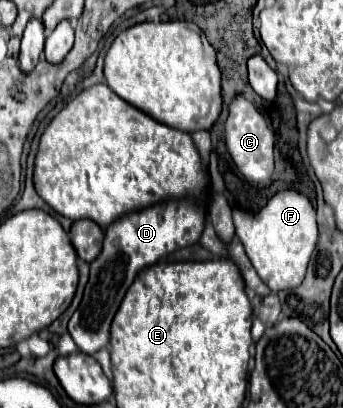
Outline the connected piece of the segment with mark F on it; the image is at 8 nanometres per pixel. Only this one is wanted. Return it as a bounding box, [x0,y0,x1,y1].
[232,190,319,292]

